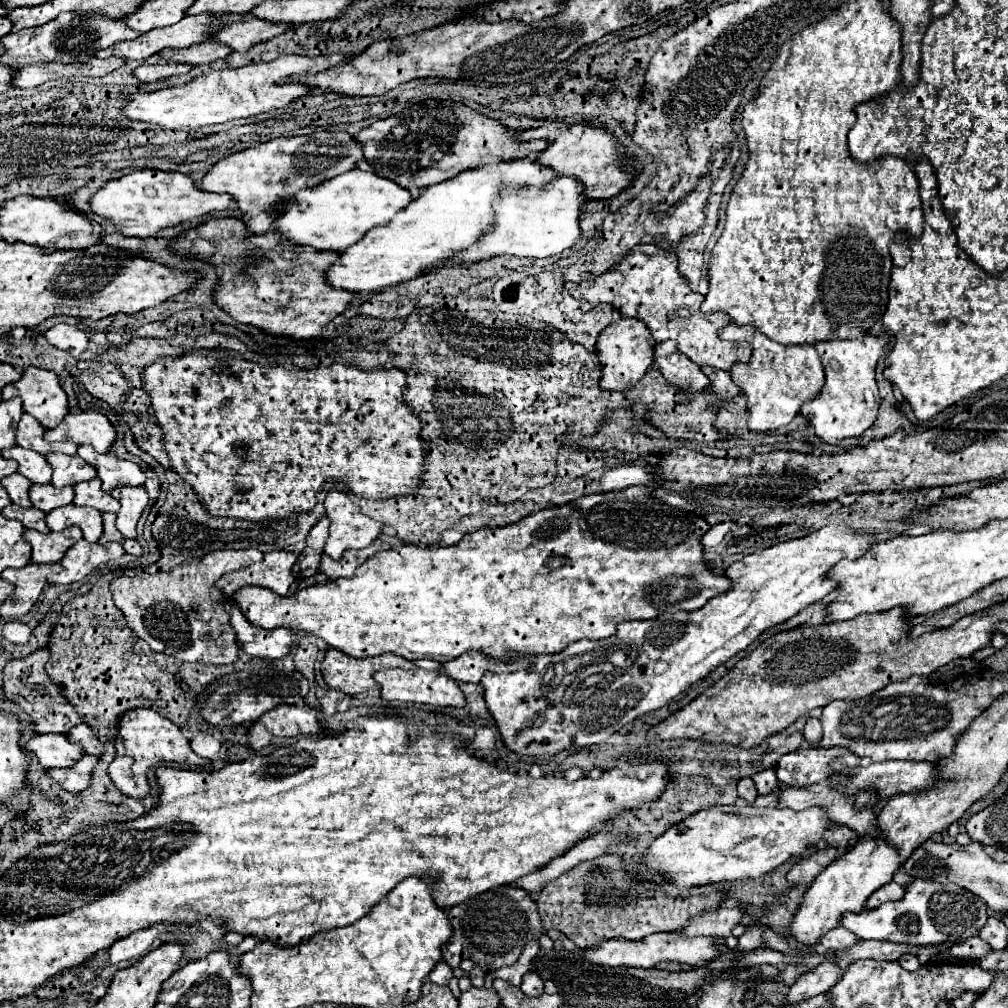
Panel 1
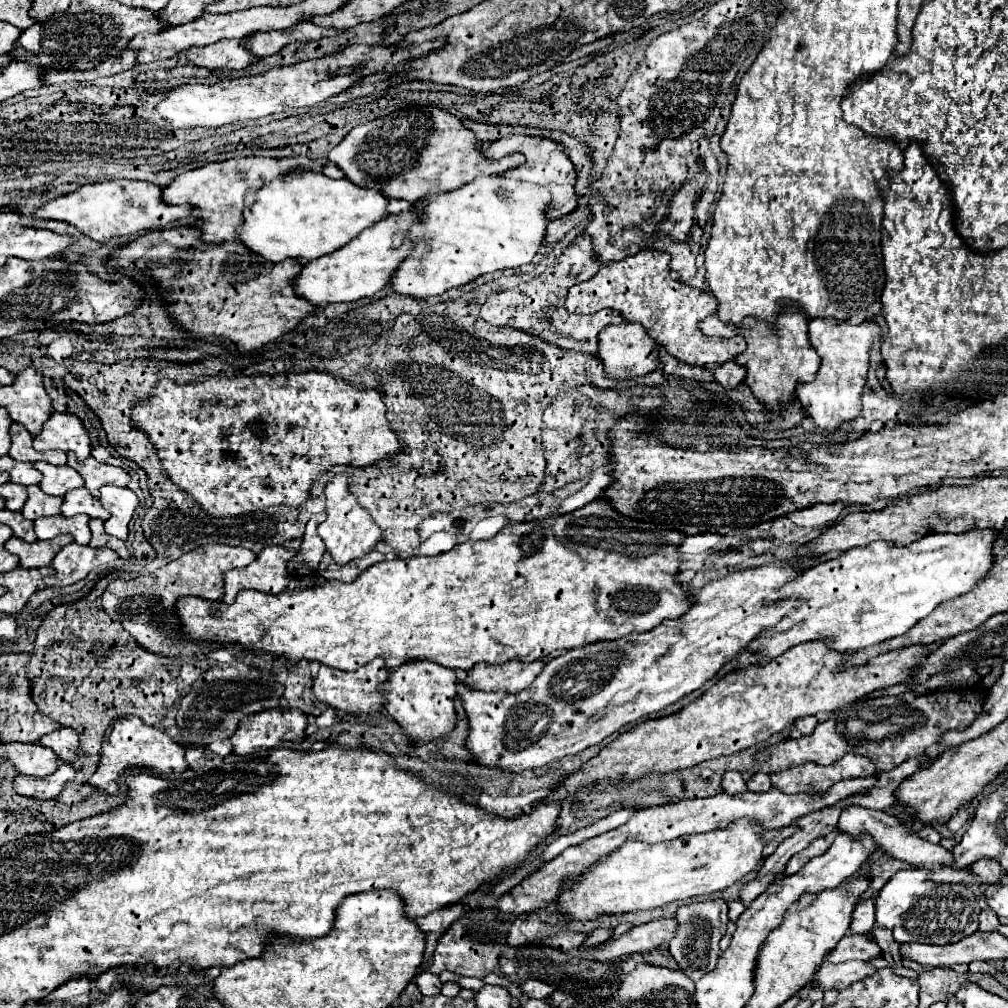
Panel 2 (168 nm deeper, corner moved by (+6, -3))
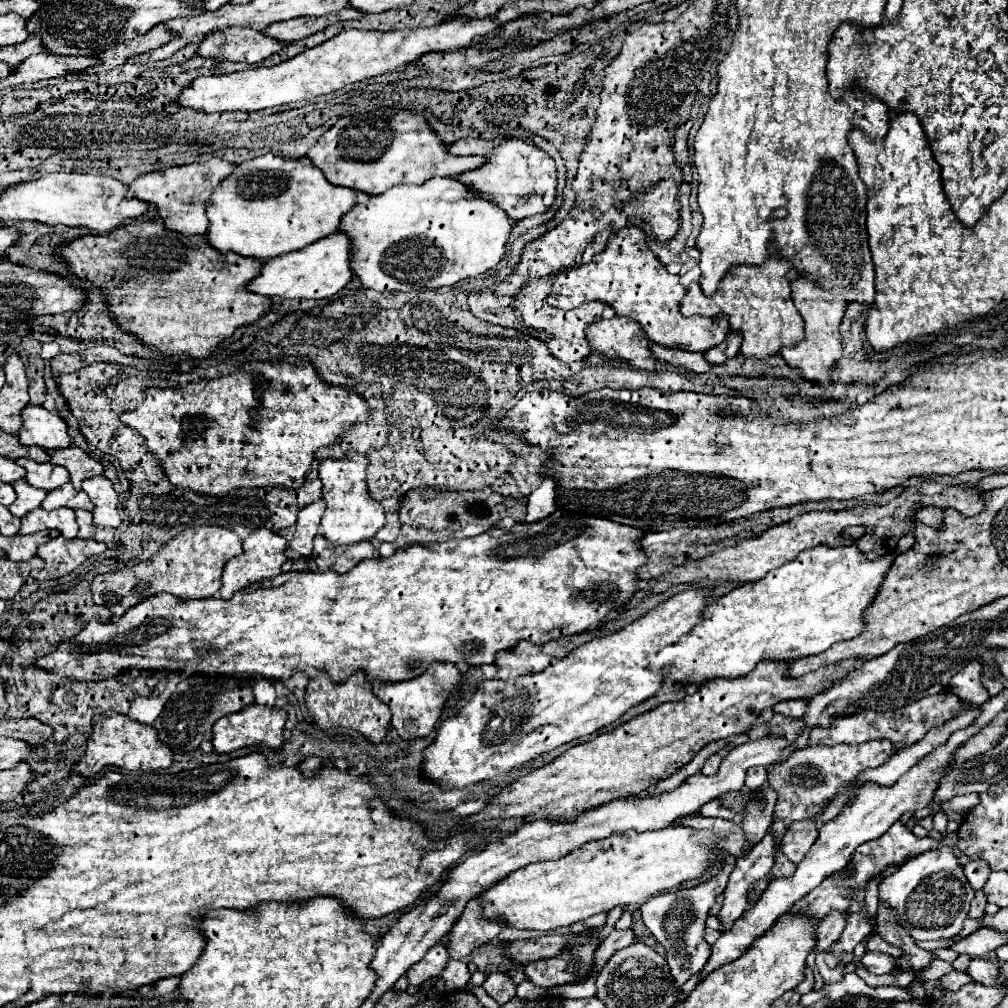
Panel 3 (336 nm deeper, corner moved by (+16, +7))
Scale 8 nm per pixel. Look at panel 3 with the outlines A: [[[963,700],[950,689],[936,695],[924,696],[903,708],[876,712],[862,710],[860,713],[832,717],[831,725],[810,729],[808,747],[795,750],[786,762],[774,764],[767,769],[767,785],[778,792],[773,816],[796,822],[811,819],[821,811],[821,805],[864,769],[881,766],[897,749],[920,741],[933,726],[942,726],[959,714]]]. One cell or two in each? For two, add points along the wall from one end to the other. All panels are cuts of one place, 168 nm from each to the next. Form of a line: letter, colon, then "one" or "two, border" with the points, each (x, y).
A: two, border (808, 746), (842, 742), (862, 743), (882, 738), (896, 749)

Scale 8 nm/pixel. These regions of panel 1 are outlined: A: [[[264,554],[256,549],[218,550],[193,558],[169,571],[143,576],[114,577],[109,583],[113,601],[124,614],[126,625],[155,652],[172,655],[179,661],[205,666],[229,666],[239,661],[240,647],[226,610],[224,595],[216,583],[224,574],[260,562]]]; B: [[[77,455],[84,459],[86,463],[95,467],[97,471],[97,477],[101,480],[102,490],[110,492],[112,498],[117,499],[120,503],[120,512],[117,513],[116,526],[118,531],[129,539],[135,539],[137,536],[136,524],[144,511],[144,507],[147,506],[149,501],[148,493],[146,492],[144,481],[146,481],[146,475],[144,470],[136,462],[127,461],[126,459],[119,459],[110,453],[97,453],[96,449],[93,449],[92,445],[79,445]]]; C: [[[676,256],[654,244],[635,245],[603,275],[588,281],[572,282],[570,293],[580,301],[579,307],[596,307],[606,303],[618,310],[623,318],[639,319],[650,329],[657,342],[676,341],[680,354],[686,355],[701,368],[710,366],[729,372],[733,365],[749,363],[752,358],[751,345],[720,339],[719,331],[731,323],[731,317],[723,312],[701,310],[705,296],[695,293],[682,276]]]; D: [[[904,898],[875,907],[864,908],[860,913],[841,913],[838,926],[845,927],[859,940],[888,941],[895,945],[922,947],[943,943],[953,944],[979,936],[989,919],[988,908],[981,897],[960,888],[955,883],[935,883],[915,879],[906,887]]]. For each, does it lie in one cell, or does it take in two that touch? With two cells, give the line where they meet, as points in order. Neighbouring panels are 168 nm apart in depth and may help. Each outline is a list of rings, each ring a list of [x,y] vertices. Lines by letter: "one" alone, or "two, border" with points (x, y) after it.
A: one
B: two, border (142, 486), (126, 484), (116, 486), (109, 491)
C: one
D: one

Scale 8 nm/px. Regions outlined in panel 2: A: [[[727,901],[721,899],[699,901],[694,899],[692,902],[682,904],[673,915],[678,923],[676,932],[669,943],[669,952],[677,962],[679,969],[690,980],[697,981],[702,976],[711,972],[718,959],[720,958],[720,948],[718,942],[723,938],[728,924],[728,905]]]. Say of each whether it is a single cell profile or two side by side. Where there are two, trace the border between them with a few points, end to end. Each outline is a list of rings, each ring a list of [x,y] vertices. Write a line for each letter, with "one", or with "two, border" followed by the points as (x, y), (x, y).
A: one

